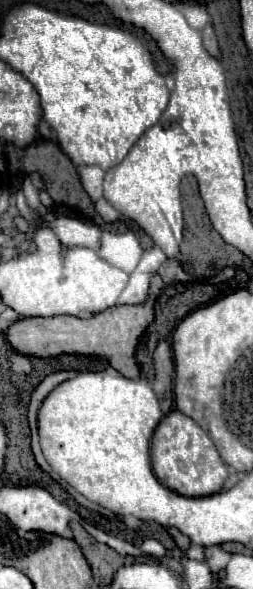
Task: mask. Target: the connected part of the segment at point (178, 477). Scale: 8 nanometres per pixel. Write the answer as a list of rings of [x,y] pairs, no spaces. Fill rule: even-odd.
[[[179,410],[169,412],[155,428],[151,440],[150,459],[155,476],[173,492],[183,496],[209,496],[221,490],[227,480],[229,466],[219,456],[207,432]]]

